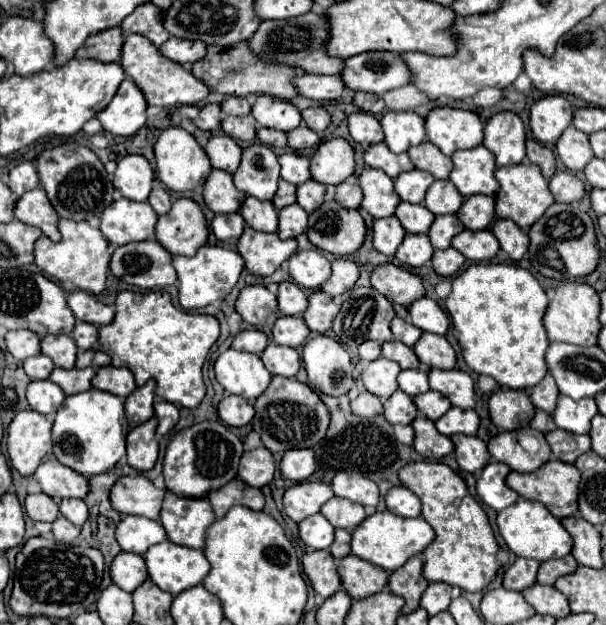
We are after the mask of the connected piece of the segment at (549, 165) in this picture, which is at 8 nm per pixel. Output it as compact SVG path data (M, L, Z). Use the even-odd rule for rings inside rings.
M530 139L530 141L526 141L526 151L528 151L528 153L526 153L528 159L530 159L534 165L540 167L544 179L550 179L550 177L554 175L554 171L556 171L556 157L554 157L552 149L548 149L546 145Z

